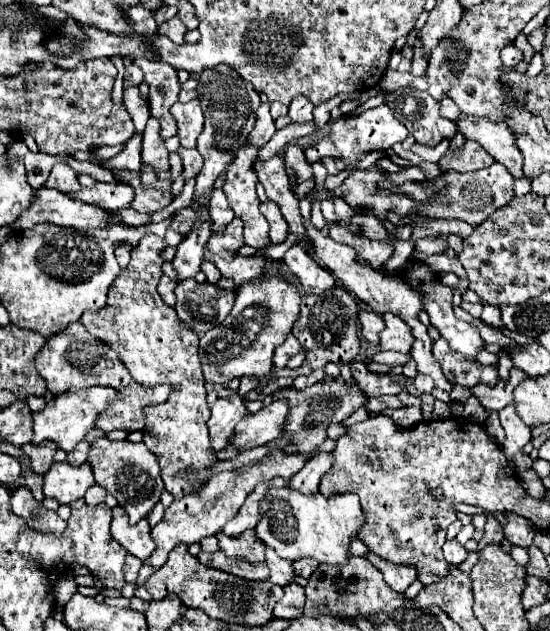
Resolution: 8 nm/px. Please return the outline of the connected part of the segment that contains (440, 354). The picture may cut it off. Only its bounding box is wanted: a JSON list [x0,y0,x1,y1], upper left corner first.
[434,338,498,388]

